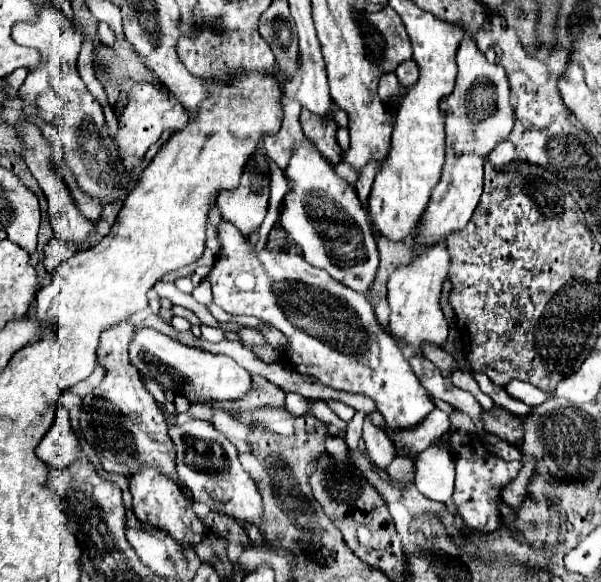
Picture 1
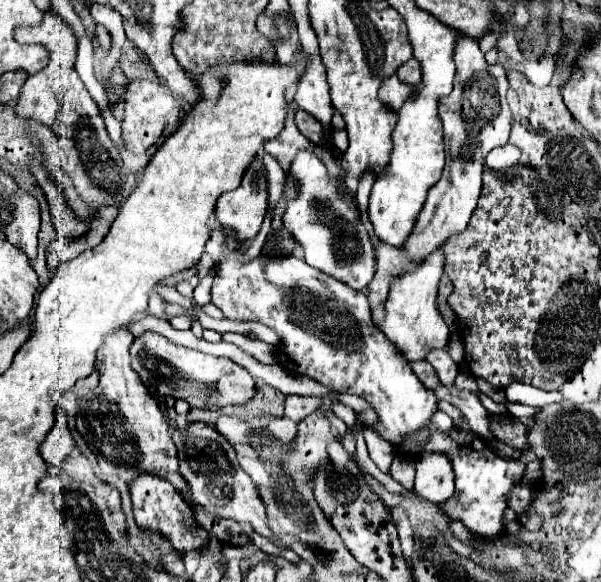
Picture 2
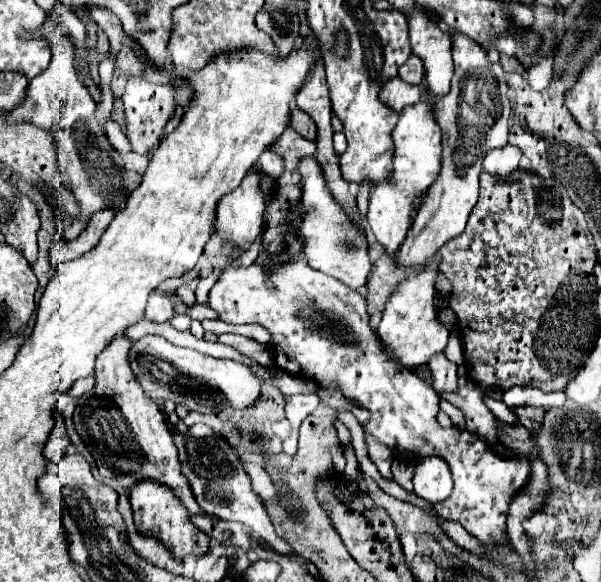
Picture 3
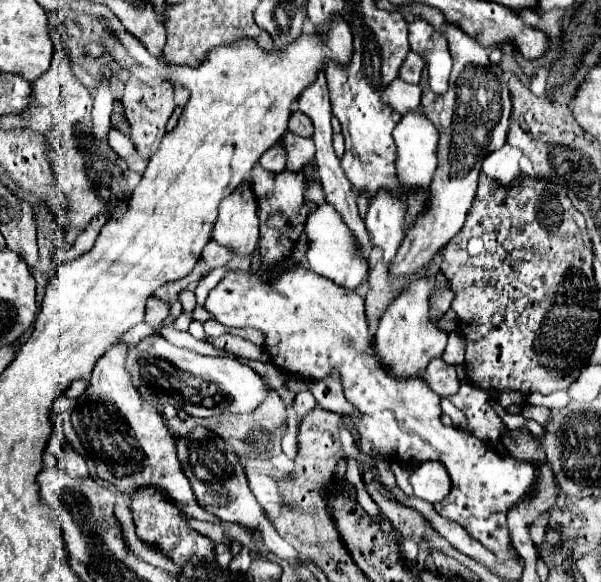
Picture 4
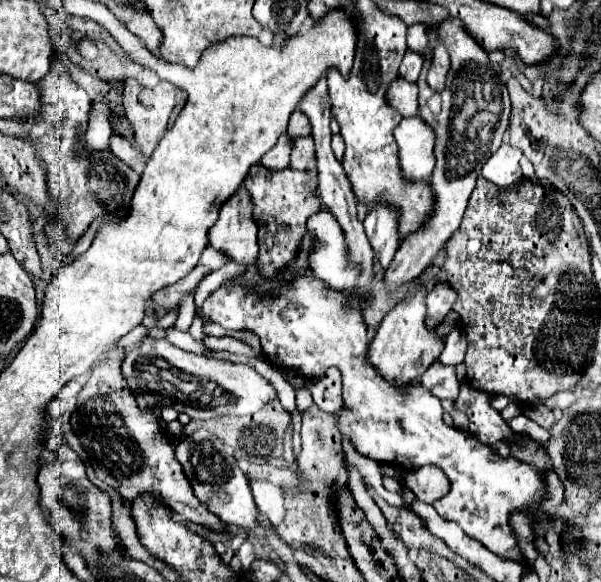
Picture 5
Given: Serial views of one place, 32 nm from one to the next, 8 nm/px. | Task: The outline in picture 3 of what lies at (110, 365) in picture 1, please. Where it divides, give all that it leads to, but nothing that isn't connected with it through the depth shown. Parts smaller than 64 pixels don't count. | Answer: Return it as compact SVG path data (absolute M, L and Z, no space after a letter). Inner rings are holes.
M118 336L98 356L94 372L96 384L88 394L78 398L78 406L72 416L74 428L90 450L98 472L106 478L116 478L126 492L130 492L138 482L154 480L166 484L190 514L208 516L196 504L190 484L180 472L176 444L164 412L148 396L144 396L142 388L134 380L134 374L128 366L130 346L130 340Z

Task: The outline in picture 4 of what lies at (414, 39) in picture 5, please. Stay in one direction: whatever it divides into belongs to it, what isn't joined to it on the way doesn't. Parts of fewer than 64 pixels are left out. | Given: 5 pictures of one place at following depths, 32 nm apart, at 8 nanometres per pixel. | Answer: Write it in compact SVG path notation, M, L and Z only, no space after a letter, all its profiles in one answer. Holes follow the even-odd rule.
M416 20L408 28L408 42L412 52L420 54L429 66L428 84L434 94L448 90L448 74L452 70L452 58L448 44L440 30L434 30L424 20Z

